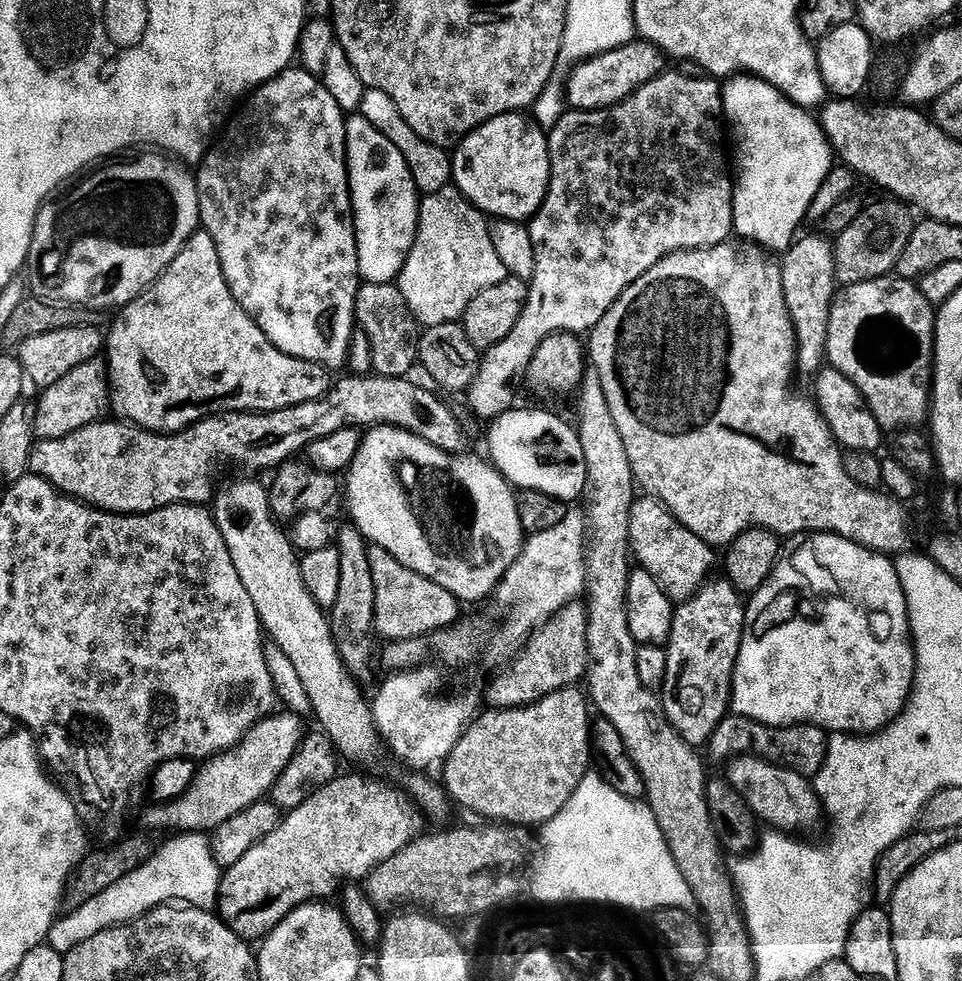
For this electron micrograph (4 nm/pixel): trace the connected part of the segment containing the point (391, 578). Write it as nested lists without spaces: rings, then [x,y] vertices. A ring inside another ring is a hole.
[[[369,547],[368,554],[376,591],[375,631],[384,635],[385,641],[419,640],[427,637],[427,632],[446,630],[461,619],[461,601],[450,594],[450,590],[402,566],[402,562],[398,562],[398,558],[394,558],[394,554],[385,548]]]

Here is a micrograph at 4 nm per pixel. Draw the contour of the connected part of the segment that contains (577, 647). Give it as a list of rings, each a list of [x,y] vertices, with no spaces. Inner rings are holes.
[[[580,602],[570,603],[558,610],[545,625],[528,637],[528,641],[515,653],[514,661],[488,688],[488,700],[493,709],[524,708],[527,704],[540,700],[546,694],[554,694],[563,688],[579,685],[588,675],[590,657],[588,655],[588,612],[587,607]]]

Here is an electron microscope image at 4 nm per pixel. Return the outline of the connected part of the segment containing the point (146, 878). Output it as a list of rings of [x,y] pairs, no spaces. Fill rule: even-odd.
[[[185,832],[171,838],[173,840],[166,841],[164,845],[161,843],[153,856],[133,873],[126,874],[121,881],[114,882],[109,889],[90,898],[84,905],[61,915],[52,926],[52,949],[66,954],[102,930],[113,928],[115,924],[129,924],[139,916],[173,902],[193,908],[215,909],[220,894],[222,869],[212,857],[209,837],[202,832]]]

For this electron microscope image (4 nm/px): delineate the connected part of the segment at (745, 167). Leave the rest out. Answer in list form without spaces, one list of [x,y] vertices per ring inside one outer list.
[[[737,74],[723,85],[722,95],[725,117],[730,121],[731,127],[733,124],[734,127],[740,128],[740,136],[744,139],[740,144],[740,173],[735,173],[732,193],[732,223],[735,235],[745,241],[755,242],[765,250],[787,250],[797,239],[801,231],[800,223],[805,223],[807,211],[823,180],[834,168],[832,146],[824,137],[824,130],[811,111],[790,103],[777,88],[770,86],[765,80],[747,74]]]

